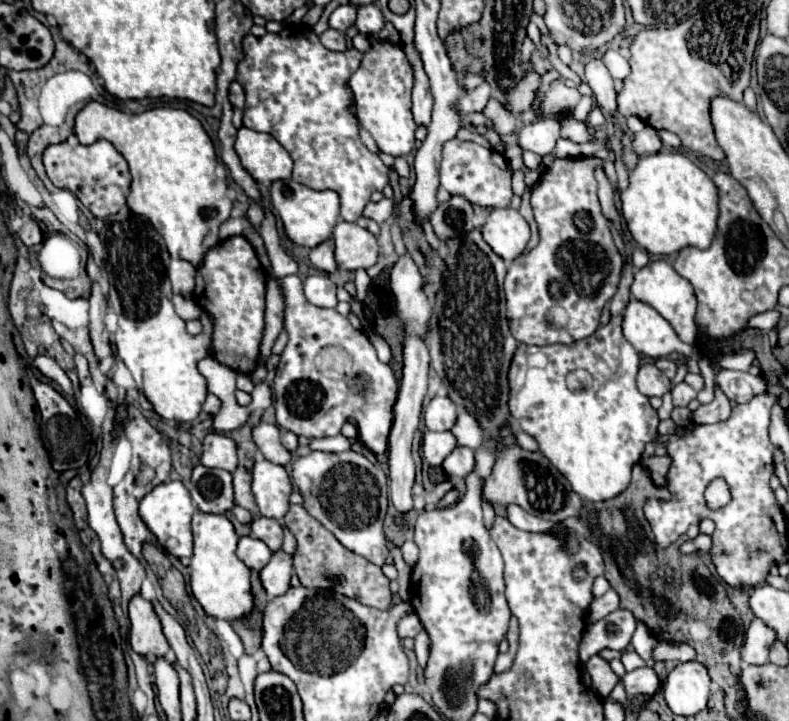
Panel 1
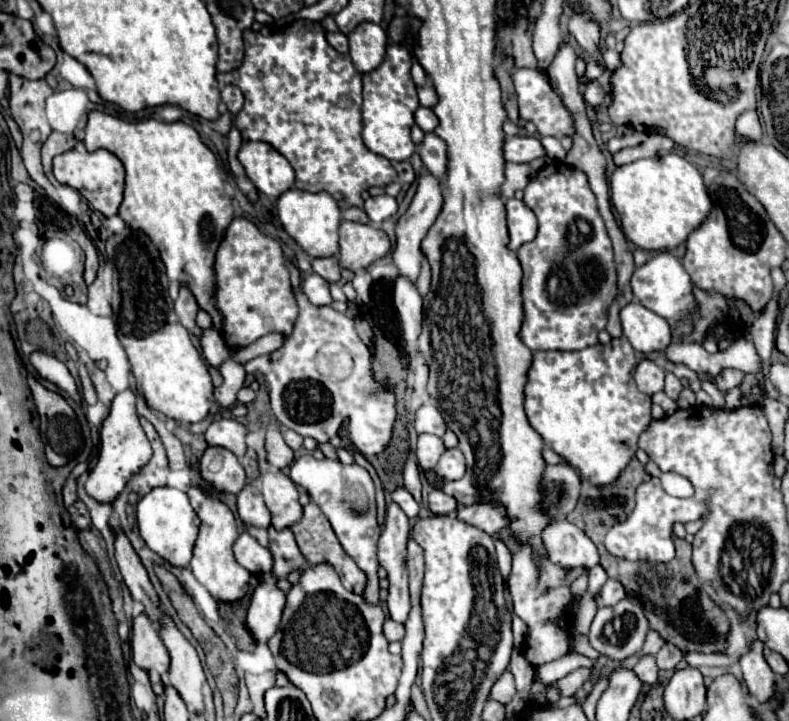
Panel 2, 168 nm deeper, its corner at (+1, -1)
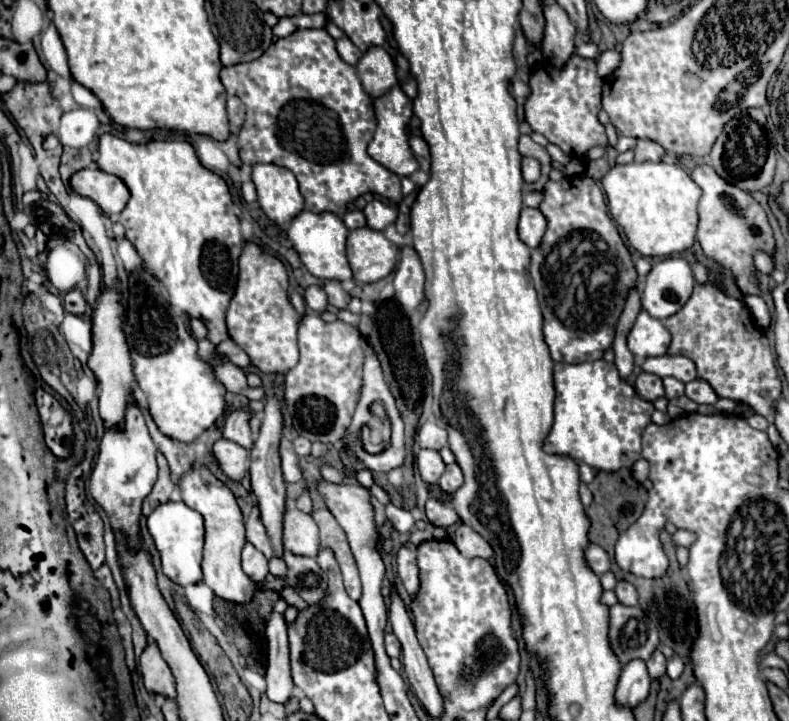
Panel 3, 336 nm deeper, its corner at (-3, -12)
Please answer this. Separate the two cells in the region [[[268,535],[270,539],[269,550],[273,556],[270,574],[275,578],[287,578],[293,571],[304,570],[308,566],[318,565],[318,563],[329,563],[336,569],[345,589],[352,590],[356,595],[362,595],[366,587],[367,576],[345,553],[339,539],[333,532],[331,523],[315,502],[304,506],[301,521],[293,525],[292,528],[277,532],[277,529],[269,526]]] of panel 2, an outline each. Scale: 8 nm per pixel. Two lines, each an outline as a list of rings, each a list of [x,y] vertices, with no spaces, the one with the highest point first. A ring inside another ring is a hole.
[[[310,502],[304,506],[301,521],[293,525],[290,531],[295,536],[297,546],[304,553],[304,557],[307,558],[308,566],[329,563],[336,569],[345,589],[352,590],[356,595],[362,595],[366,587],[367,576],[365,576],[364,572],[361,572],[355,561],[345,553],[339,539],[333,532],[331,523],[329,523],[329,520],[327,520],[327,517],[315,502]]]
[[[269,526],[268,535],[273,556],[273,565],[270,574],[275,578],[287,578],[293,571],[304,570],[308,567],[307,558],[297,546],[297,541],[290,529],[277,532]]]

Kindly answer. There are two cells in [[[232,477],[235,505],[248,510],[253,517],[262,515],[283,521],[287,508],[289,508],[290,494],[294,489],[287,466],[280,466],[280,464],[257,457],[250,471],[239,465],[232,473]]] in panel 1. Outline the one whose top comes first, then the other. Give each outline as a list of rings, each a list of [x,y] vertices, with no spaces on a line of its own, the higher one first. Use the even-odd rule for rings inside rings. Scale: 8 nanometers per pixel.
[[[257,457],[249,472],[252,476],[251,490],[260,515],[282,522],[294,489],[287,466]]]
[[[239,465],[232,473],[232,477],[235,505],[248,510],[253,517],[260,517],[260,511],[251,490],[251,473],[244,466]]]

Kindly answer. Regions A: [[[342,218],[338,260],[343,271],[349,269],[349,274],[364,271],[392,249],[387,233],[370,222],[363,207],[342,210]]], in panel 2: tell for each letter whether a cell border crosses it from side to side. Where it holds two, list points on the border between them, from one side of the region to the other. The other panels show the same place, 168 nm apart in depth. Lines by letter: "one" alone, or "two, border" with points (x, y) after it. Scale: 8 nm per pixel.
A: two, border (343, 219), (357, 221), (370, 223)

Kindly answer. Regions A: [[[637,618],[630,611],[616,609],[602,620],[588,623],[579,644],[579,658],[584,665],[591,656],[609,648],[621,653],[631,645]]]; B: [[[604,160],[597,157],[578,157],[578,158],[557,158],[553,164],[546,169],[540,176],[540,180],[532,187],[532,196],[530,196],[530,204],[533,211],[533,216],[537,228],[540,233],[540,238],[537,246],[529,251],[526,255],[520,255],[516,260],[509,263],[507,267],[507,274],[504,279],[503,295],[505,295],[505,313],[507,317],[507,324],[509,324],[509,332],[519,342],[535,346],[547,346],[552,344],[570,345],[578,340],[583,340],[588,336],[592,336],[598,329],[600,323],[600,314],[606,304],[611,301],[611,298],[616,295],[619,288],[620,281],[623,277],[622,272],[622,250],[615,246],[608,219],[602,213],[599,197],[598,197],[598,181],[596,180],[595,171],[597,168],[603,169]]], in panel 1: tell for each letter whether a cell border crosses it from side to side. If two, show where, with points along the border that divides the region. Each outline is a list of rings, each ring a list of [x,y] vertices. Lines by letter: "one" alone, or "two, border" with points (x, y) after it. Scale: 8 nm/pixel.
A: one
B: one

